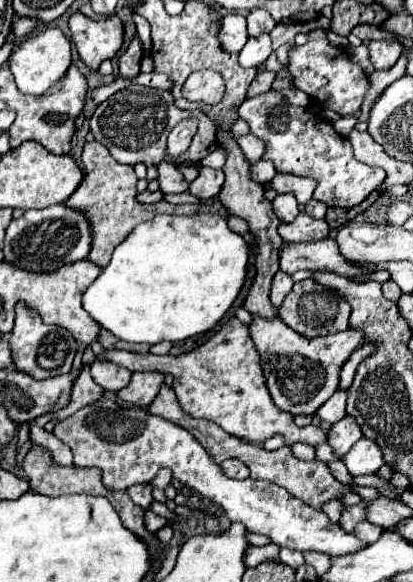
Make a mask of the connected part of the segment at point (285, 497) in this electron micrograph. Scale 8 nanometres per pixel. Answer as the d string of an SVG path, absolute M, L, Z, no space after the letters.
M101 397L97 403L85 405L73 417L59 421L53 435L71 447L77 467L99 467L107 489L129 489L131 485L149 483L159 469L169 467L173 479L179 479L191 491L221 505L231 521L241 521L249 531L263 533L279 547L295 551L321 551L333 557L357 553L365 547L355 535L333 525L323 511L311 509L283 487L271 481L229 479L221 465L203 449L203 445L183 427L151 415L147 409L119 407L115 401Z

